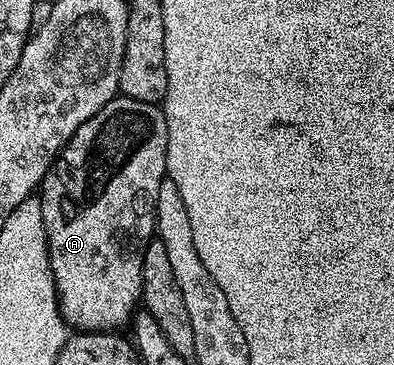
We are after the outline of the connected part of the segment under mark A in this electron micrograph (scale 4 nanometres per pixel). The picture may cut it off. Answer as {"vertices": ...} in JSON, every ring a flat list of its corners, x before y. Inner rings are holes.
{"vertices":[[120,94,106,102,94,118,78,126,52,169,44,175,38,199,46,222,48,253,60,298,60,314,73,329,111,332,133,319,142,300,142,258,156,230,158,190,168,171,167,149,168,127,163,107]]}

